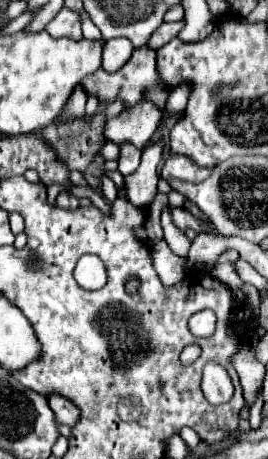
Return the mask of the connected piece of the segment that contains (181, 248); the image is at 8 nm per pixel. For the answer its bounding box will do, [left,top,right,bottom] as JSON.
[160,204,190,260]

